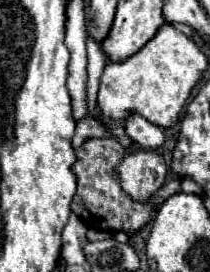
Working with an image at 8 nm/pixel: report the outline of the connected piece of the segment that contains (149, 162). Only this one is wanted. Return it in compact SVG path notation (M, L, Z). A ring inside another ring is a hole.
M133 150L117 166L121 188L133 200L147 200L155 194L167 176L167 166L163 156L155 150Z

